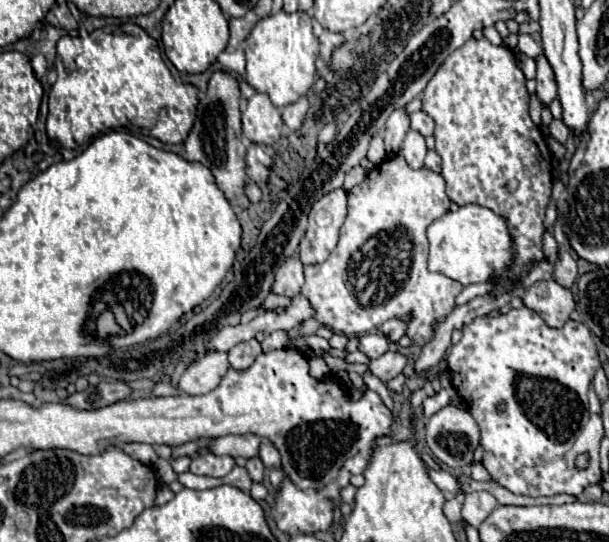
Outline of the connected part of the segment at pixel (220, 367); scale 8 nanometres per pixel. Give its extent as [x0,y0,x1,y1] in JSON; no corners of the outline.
[176,351,228,395]

